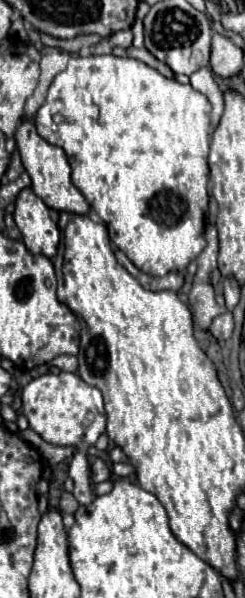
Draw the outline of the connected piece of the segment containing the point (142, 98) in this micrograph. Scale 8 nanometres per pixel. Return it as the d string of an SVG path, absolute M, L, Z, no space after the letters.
M71 55L67 69L61 71L53 83L49 85L45 103L39 107L35 115L35 127L37 133L51 145L57 145L65 151L69 165L71 165L71 181L73 185L85 195L89 201L91 209L101 217L109 231L111 243L121 249L133 263L139 267L143 273L161 277L171 271L175 273L185 273L187 265L203 251L205 247L205 217L207 217L207 203L209 203L209 191L207 191L207 181L209 181L209 167L207 167L207 155L209 155L209 139L211 139L211 103L209 99L195 91L191 85L183 85L177 79L163 77L157 69L139 63L137 59L131 57L115 57L115 55Z

